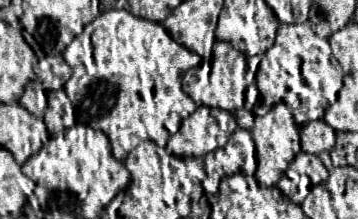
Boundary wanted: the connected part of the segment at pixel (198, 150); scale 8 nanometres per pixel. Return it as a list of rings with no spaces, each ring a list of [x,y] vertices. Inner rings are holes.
[[[202,105],[192,115],[188,115],[188,119],[184,119],[184,123],[180,125],[180,131],[172,135],[172,139],[168,139],[166,151],[178,157],[204,157],[206,153],[216,151],[227,143],[232,133],[224,137],[222,127],[228,129],[230,125],[233,133],[238,125],[231,112],[216,113],[216,119],[214,119],[210,115],[210,109]],[[230,117],[232,117],[232,123],[230,123]],[[218,141],[224,145],[218,147]]]

